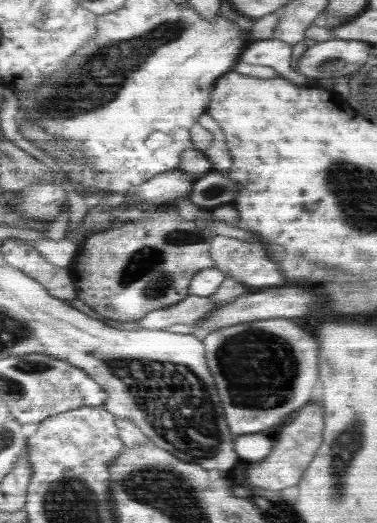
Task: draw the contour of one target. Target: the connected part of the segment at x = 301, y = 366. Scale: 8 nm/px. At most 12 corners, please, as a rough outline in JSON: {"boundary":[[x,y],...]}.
{"boundary":[[288,319],[201,343],[232,435],[287,423],[317,341]]}

